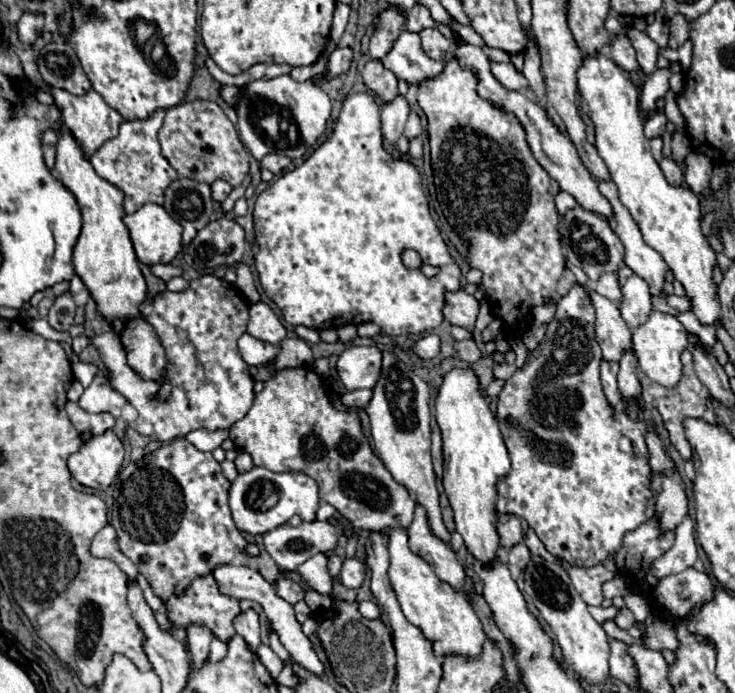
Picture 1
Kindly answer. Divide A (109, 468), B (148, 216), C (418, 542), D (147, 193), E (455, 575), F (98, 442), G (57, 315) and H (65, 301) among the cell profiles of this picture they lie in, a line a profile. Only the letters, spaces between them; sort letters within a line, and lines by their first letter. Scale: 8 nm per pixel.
A F
B
C E
D
G H

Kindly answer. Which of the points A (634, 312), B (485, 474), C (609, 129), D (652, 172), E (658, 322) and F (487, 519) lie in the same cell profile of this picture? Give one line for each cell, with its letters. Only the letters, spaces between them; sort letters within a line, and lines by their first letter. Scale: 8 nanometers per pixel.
A
B F
C D
E

